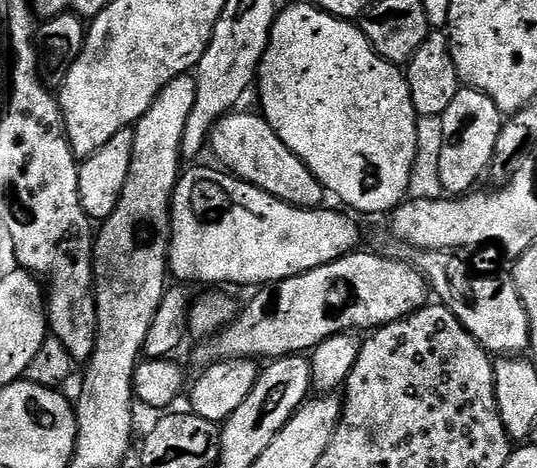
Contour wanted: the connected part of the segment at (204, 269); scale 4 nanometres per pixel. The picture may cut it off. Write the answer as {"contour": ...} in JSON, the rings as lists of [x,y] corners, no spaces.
{"contour":[[[213,168],[186,169],[171,197],[168,271],[176,281],[261,288],[323,267],[358,247],[359,226],[347,215],[324,207],[297,208]]]}

